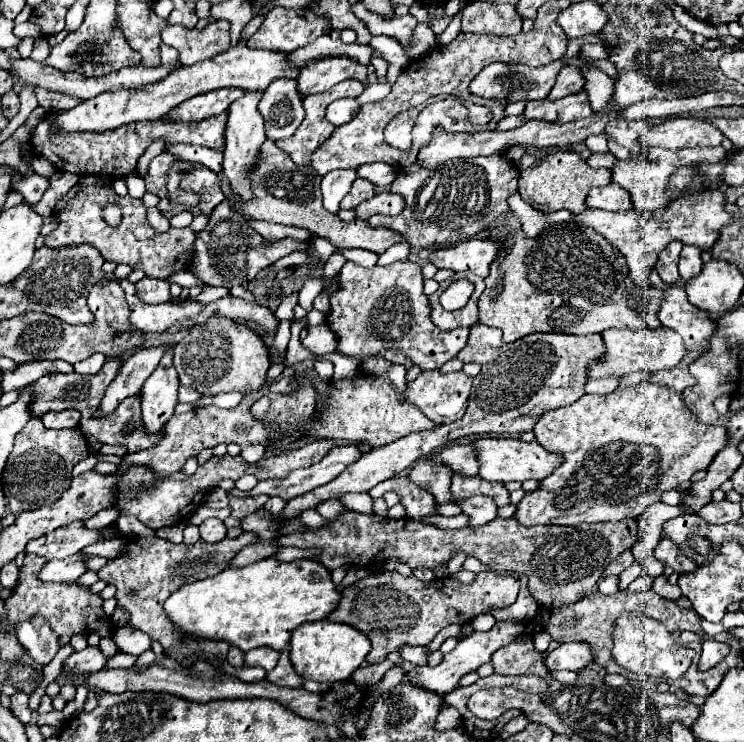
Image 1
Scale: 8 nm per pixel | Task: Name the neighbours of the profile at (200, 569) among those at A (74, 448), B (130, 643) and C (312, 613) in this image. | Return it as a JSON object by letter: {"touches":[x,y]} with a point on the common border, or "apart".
{"A":"apart","B":{"touches":[141,631]},"C":{"touches":[169,619]}}

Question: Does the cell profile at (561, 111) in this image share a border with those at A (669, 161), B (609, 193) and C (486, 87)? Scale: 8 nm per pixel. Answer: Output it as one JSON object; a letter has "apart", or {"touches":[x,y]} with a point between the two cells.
{"A":"apart","B":"apart","C":{"touches":[538,99]}}

